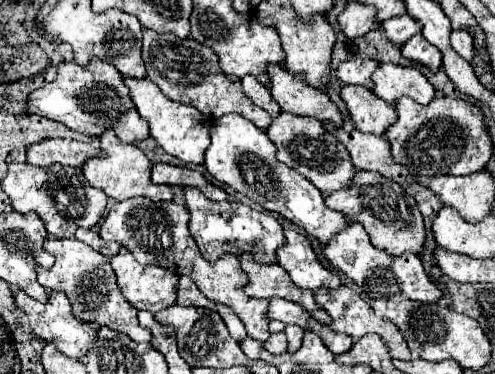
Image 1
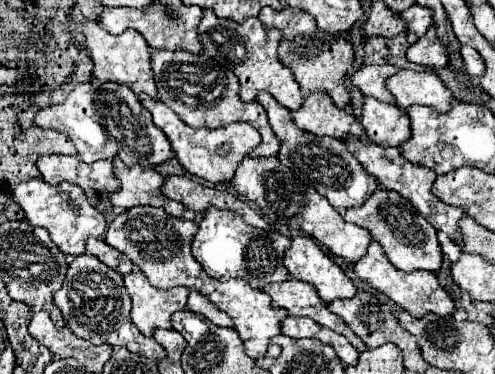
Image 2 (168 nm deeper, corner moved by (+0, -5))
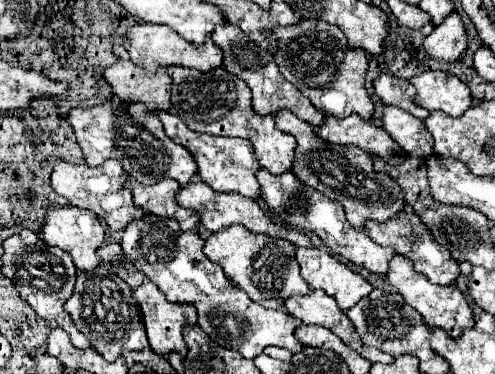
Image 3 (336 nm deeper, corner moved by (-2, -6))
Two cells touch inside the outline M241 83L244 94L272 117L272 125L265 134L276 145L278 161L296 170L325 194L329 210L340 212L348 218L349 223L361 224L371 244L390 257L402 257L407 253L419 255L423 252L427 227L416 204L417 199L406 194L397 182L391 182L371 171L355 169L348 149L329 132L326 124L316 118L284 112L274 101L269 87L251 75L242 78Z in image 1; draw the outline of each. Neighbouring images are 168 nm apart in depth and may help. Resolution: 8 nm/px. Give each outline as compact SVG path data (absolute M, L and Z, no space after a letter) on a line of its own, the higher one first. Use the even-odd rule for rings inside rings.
M251 75L242 78L241 83L244 94L272 117L272 125L268 127L265 134L276 145L278 161L288 168L296 170L325 195L330 195L351 185L357 169L354 167L348 149L329 132L326 124L320 123L316 118L295 116L284 112L274 101L269 87L258 82Z
M357 170L351 185L325 196L329 210L335 210L348 218L349 223L361 224L371 244L390 257L402 257L407 253L423 252L426 229L423 215L416 204L417 199L404 192L397 182L391 182L380 174Z

